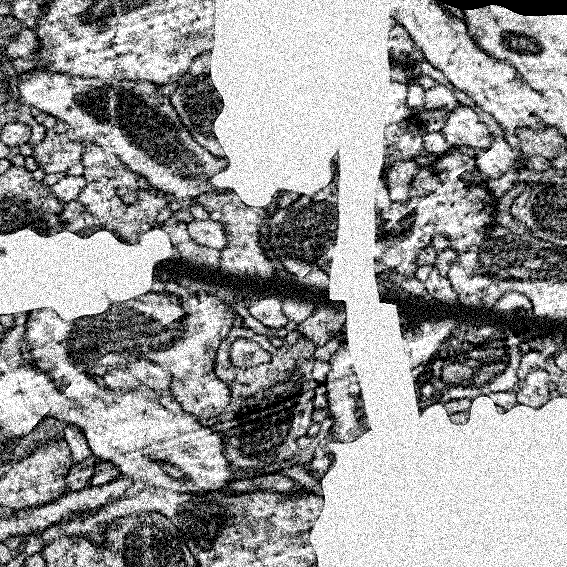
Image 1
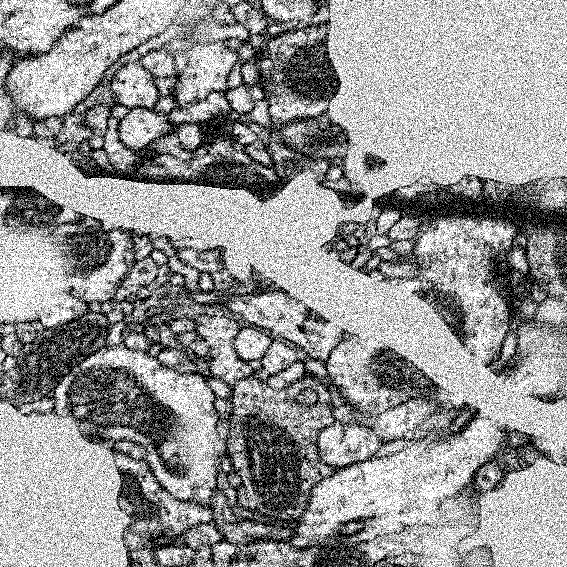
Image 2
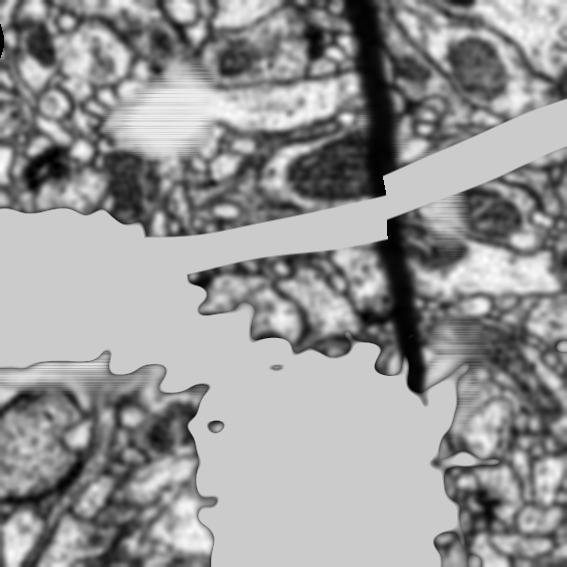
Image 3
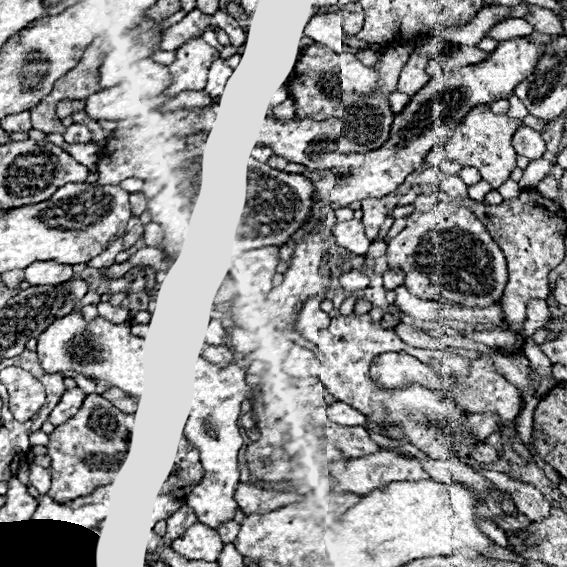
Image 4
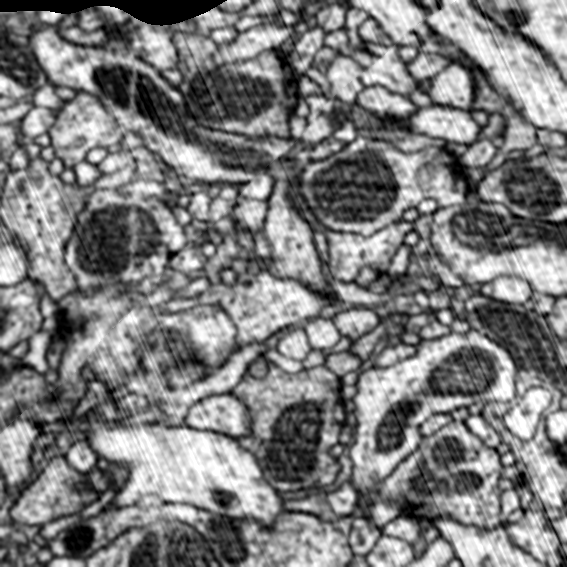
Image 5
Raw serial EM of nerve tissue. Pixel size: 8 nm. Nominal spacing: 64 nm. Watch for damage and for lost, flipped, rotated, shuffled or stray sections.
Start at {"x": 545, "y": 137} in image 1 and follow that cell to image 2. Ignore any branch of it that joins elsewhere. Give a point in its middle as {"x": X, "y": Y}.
{"x": 96, "y": 121}

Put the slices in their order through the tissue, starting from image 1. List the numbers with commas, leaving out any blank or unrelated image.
1, 2, 5, 4, 3

